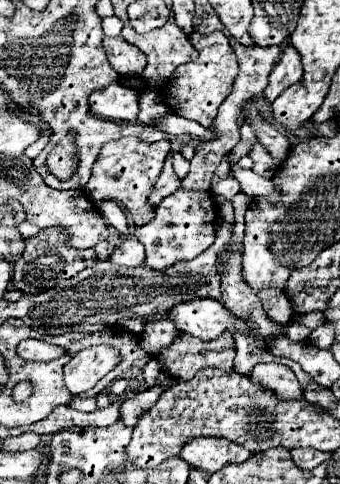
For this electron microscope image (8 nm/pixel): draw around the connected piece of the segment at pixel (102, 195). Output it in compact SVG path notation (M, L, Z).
M121 138L103 144L93 164L91 178L85 186L85 194L93 200L115 200L131 214L133 226L145 226L155 218L155 208L147 202L147 198L153 192L153 186L161 174L169 150L171 150L169 140L147 144L137 138Z

